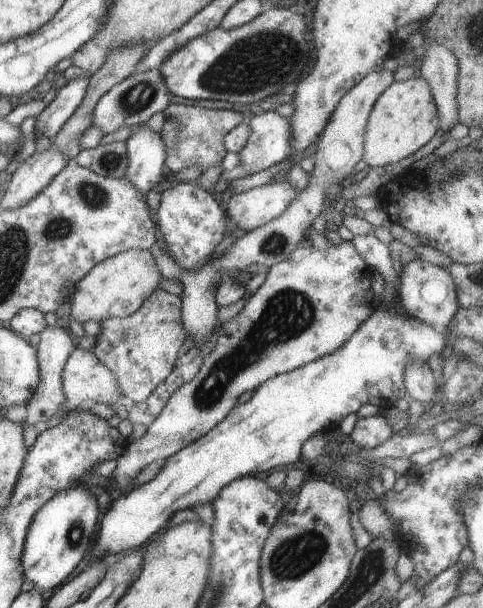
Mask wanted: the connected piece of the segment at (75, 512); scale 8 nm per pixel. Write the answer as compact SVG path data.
M85 485L65 489L47 501L37 511L27 531L20 559L24 581L31 581L35 589L44 592L57 590L64 585L65 579L75 576L77 570L81 569L81 561L91 551L91 536L99 521L99 513L99 503Z

